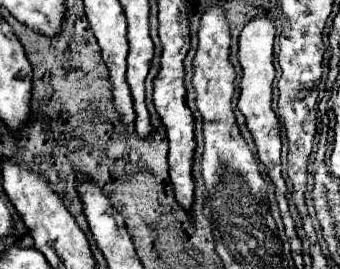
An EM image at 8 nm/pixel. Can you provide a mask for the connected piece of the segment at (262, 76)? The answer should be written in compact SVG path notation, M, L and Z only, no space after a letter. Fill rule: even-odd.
M254 19L250 21L242 35L240 35L240 49L238 49L238 61L242 67L242 83L240 83L240 99L238 99L238 109L246 117L246 125L254 137L256 149L258 149L258 159L266 167L266 175L272 179L276 185L276 201L280 205L282 221L286 227L286 235L290 239L298 239L296 225L292 221L292 215L288 211L288 201L286 201L286 181L282 177L282 167L280 167L280 123L276 113L272 111L272 81L276 75L274 63L272 63L272 53L274 53L274 37L276 29L272 21L268 19Z

